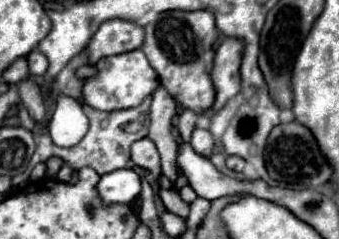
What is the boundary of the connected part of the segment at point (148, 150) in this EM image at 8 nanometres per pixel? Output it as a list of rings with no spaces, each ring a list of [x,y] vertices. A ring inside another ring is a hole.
[[[144,137],[144,139],[136,141],[136,143],[130,147],[130,151],[132,151],[132,161],[134,161],[138,167],[148,169],[148,171],[154,175],[156,183],[158,184],[162,171],[161,165],[158,165],[158,149],[154,149],[154,143],[152,143],[148,137]]]

